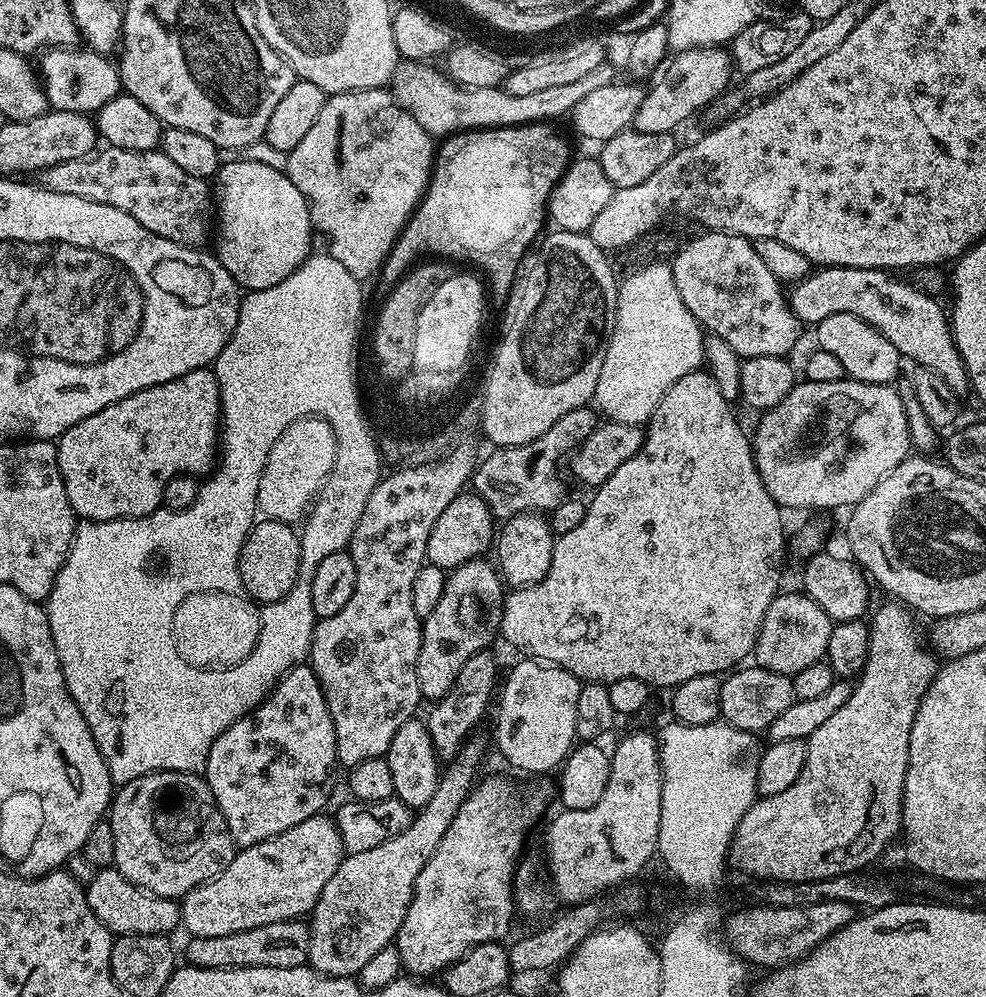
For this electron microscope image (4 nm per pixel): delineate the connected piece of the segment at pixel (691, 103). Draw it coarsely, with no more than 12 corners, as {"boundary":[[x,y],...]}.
{"boundary":[[723,47],[673,55],[632,127],[675,133],[734,76]]}

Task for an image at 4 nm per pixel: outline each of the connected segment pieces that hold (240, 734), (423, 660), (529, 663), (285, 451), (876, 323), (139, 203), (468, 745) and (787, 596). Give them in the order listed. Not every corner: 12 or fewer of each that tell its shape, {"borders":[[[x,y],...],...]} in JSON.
{"borders":[[[307,663],[210,746],[240,848],[321,815],[334,722]],[[484,558],[451,569],[423,617],[418,686],[441,700],[500,636],[506,584]],[[531,658],[498,692],[495,751],[555,773],[581,681]],[[300,417],[267,455],[259,511],[301,521],[325,487],[336,436]],[[882,268],[809,271],[801,325],[854,314],[957,394],[969,391],[946,308]],[[104,146],[44,169],[58,194],[114,206],[203,249],[209,181],[163,150]],[[486,760],[443,765],[402,834],[347,854],[310,913],[308,964],[355,977],[395,941]],[[781,591],[755,663],[796,676],[827,657],[833,623],[803,591]]]}

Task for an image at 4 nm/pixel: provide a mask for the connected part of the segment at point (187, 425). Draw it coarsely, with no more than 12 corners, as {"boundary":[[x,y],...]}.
{"boundary":[[215,371],[138,390],[58,438],[81,521],[149,516],[218,460]]}

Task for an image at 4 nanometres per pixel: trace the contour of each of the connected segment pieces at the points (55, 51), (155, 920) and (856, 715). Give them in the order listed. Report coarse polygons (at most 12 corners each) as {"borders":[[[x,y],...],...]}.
{"borders":[[[87,46],[39,53],[57,112],[94,114],[121,93],[119,69]],[[113,866],[84,893],[116,936],[168,936],[180,904],[134,886]],[[884,604],[846,706],[758,798],[730,860],[764,882],[859,873],[902,832],[936,677]]]}

